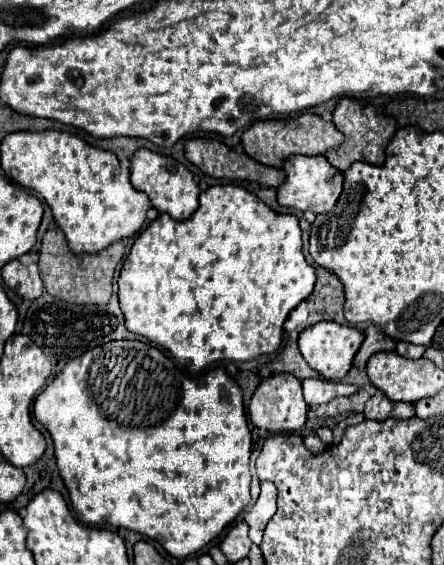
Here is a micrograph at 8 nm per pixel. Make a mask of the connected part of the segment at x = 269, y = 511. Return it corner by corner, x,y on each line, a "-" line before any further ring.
269,481
261,483
261,495
259,495
257,503
245,513
245,523
249,525
249,539
255,545
261,543
263,529
265,529
267,521
275,513
275,501
277,501
277,489
275,489
275,485
269,483

